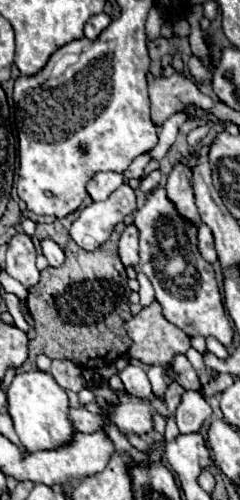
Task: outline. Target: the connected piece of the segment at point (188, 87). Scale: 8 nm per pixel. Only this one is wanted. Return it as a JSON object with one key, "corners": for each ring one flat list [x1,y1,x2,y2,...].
{"corners":[[180,51,174,53,172,65,176,69,176,73,172,77,154,79,152,75,148,75,152,121,154,121,156,127,160,127,172,113,184,109,186,105,202,107,206,111,214,107,214,101,208,95,202,95,190,79,182,77,184,63,182,63,182,57,180,57]]}

